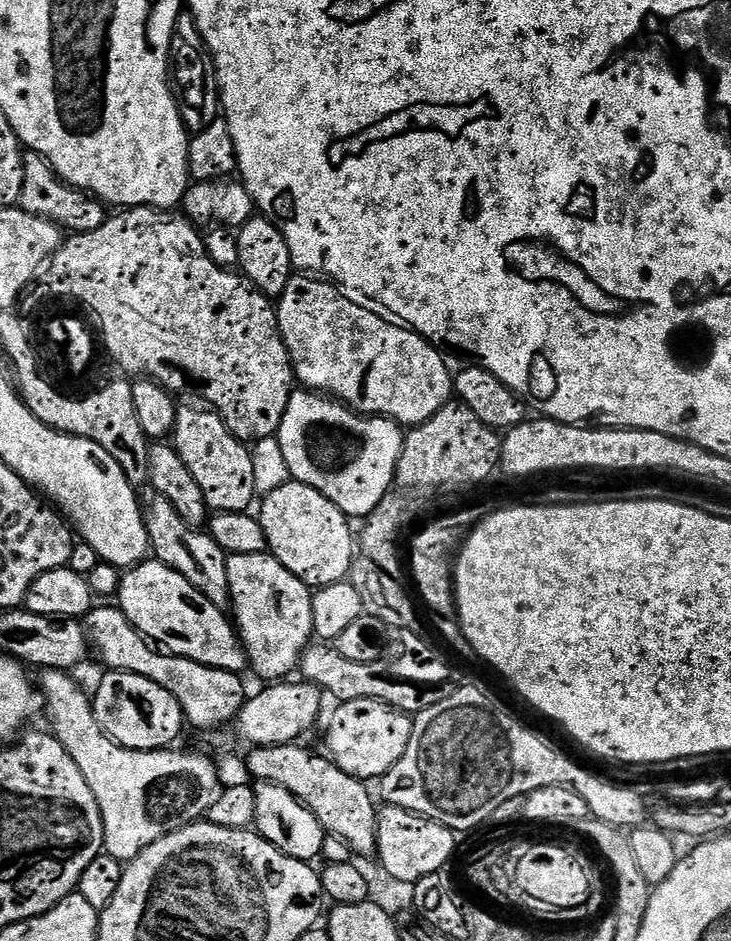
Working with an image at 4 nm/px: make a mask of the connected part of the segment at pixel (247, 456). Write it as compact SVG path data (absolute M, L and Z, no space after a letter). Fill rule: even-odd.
M177 407L176 429L172 431L171 443L182 462L186 462L190 474L194 474L194 482L202 486L202 498L206 498L213 513L248 512L252 499L254 504L258 496L254 486L254 462L249 445L229 430L215 410L199 407Z

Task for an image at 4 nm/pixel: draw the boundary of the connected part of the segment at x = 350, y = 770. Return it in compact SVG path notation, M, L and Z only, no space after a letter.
M380 700L343 702L328 720L327 755L346 774L365 782L385 776L412 740L413 717Z

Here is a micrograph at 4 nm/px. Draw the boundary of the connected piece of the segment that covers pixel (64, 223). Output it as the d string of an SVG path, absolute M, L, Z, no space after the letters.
M29 151L24 152L22 194L18 206L26 214L34 214L38 218L48 220L68 234L98 230L98 226L105 224L110 215L103 200L97 200L91 192L70 187L67 182L57 176L42 154Z

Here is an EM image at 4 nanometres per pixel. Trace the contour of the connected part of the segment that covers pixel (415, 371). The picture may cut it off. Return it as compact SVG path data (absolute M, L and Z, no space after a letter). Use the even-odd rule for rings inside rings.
M308 274L293 275L292 281L278 298L276 317L292 360L295 379L299 383L301 380L305 389L327 394L348 405L353 412L386 416L401 426L415 426L438 414L438 410L453 399L454 376L451 371L448 373L448 364L443 356L445 353L437 345L381 313L350 302L350 298L346 298L331 282Z

